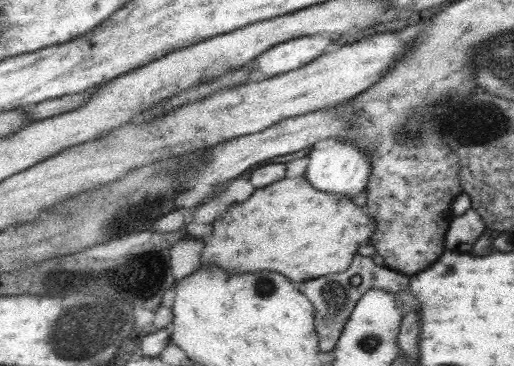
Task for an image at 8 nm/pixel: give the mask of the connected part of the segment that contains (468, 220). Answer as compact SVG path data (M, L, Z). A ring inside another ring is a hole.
M471 208L462 215L453 217L445 237L448 251L466 253L485 229L486 224L483 222L482 217L480 217L479 212Z

